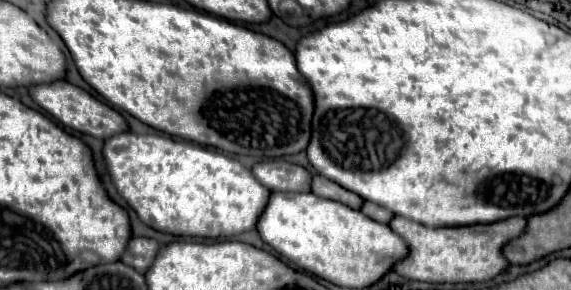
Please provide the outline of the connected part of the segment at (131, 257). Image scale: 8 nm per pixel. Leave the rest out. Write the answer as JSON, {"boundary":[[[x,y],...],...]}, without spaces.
{"boundary":[[[131,238],[125,254],[121,256],[121,262],[135,268],[137,272],[147,272],[149,266],[153,264],[161,244],[151,238]]]}

